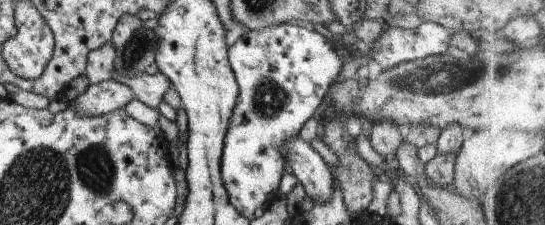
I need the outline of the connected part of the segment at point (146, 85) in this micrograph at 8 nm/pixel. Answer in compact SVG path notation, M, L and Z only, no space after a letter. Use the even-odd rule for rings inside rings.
M114 69L111 77L116 82L129 86L136 99L153 109L158 109L159 103L164 99L165 92L172 86L171 80L161 72L125 77L119 75L119 72Z

